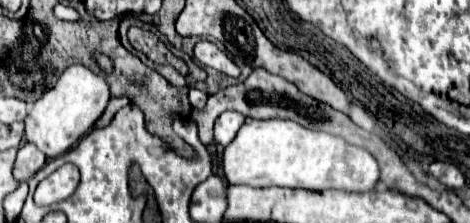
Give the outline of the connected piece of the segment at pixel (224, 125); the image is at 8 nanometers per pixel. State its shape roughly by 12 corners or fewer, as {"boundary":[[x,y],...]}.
{"boundary":[[223,112],[215,120],[215,142],[227,146],[245,116]]}

